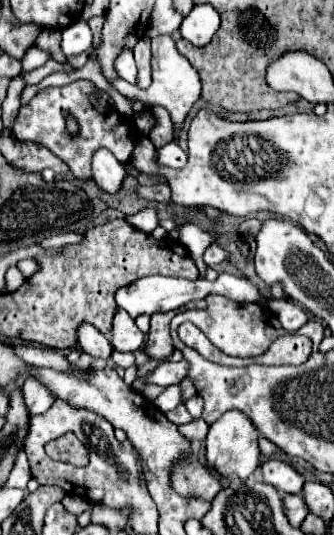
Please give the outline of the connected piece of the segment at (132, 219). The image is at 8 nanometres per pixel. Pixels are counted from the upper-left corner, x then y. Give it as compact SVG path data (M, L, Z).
M148 207L144 211L138 211L136 215L127 216L126 221L134 228L150 234L152 229L158 225L157 211L154 207Z

